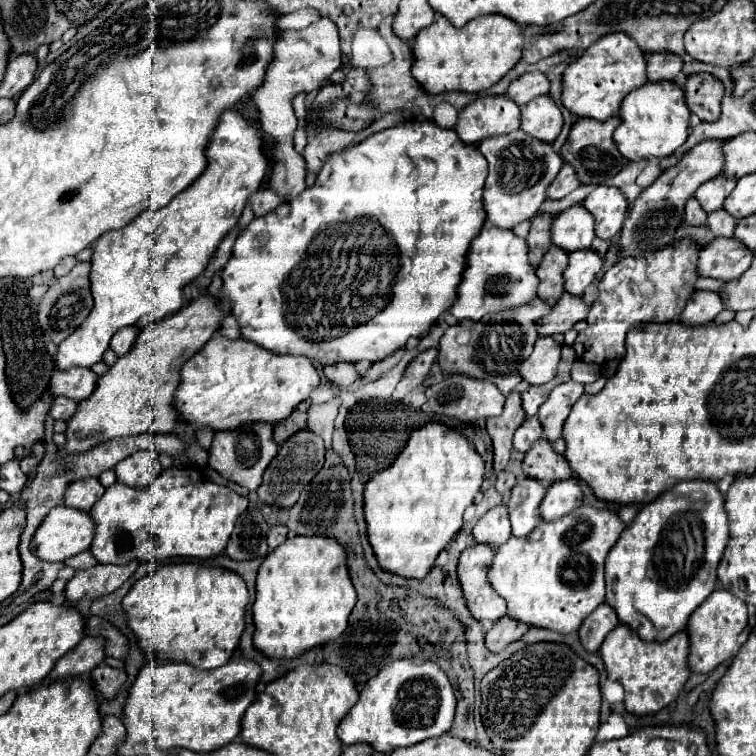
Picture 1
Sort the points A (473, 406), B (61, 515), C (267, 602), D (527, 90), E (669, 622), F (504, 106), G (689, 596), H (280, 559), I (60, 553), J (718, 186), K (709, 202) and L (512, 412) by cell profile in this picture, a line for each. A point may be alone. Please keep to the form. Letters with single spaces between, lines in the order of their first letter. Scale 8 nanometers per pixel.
A
B I
C H
D
E G
F
J K
L

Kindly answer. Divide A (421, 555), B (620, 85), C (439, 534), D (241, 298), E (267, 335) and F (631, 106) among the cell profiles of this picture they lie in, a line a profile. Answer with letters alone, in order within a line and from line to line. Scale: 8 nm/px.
A C
B
D E
F

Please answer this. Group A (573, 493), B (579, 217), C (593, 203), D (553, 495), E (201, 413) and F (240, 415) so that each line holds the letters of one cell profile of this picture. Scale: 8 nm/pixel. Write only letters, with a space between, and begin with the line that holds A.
A D
B
C
E F

